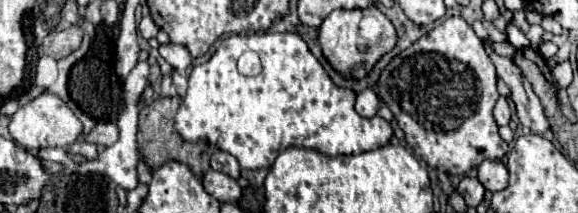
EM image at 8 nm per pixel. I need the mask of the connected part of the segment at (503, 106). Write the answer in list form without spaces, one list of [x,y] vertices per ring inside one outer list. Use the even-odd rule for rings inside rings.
[[[499,97],[495,109],[493,109],[493,115],[495,115],[495,121],[497,125],[507,125],[509,123],[509,117],[511,117],[511,109],[509,109],[509,103],[505,97]]]

